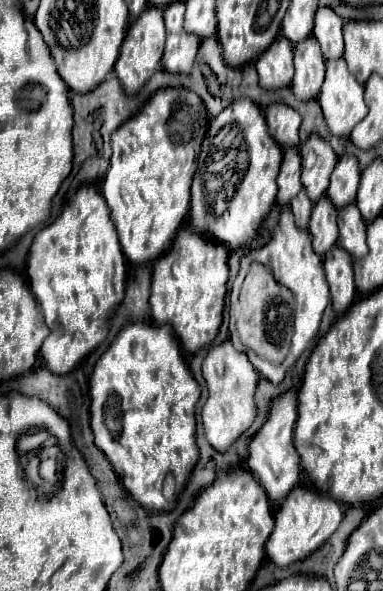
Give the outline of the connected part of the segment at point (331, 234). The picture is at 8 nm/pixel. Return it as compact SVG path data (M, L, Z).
M325 196L315 204L315 210L311 212L311 226L309 234L313 236L313 248L323 258L337 242L339 230L337 230L337 210L331 206L331 200Z

